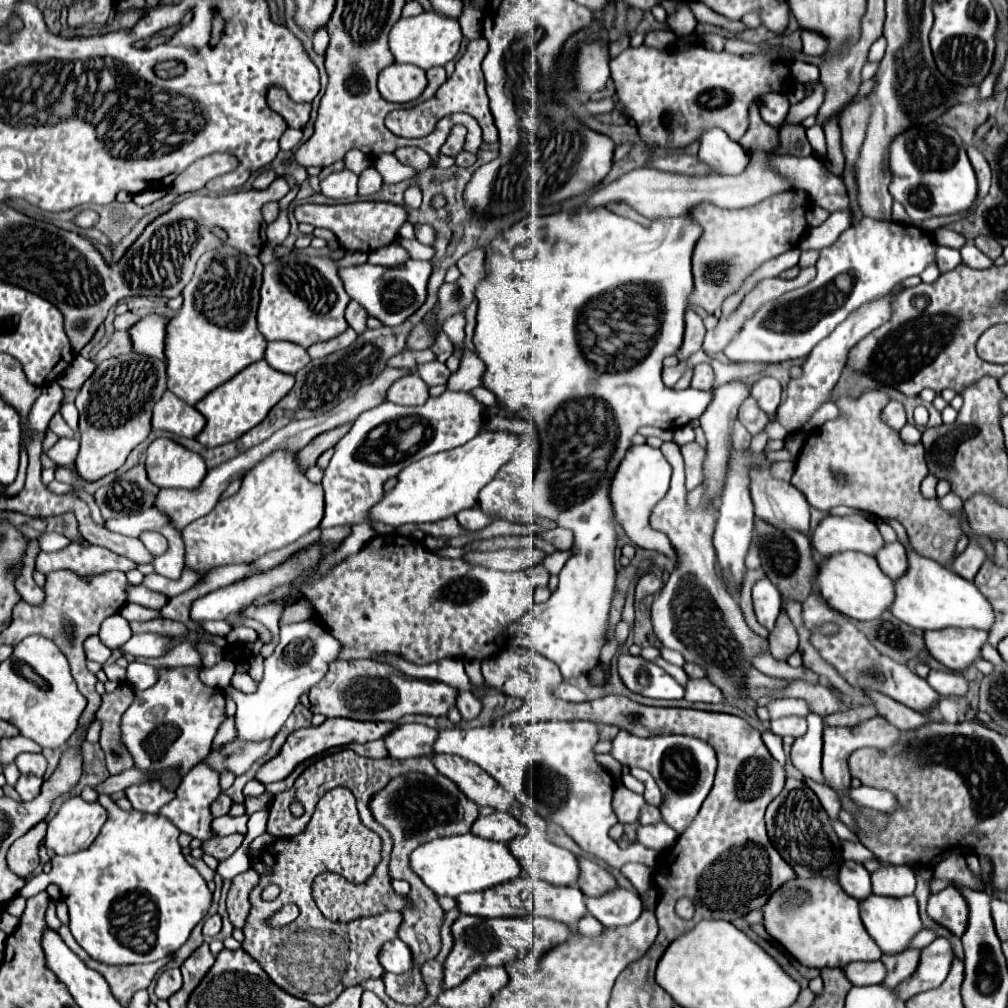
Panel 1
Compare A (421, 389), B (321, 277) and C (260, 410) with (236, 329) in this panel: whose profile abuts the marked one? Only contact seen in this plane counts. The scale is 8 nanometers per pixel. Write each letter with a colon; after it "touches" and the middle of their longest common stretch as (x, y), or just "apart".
A: apart
B: touches (258, 306)
C: touches (229, 379)

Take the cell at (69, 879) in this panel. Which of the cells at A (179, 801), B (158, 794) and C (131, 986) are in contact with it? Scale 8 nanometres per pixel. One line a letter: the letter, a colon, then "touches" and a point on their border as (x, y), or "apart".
A: touches (169, 820)
B: touches (144, 811)
C: touches (131, 964)

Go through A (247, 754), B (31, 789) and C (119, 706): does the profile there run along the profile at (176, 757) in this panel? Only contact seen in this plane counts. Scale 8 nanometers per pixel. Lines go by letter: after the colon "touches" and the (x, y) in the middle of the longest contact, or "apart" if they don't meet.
A: touches (206, 755)
B: apart
C: touches (121, 731)

